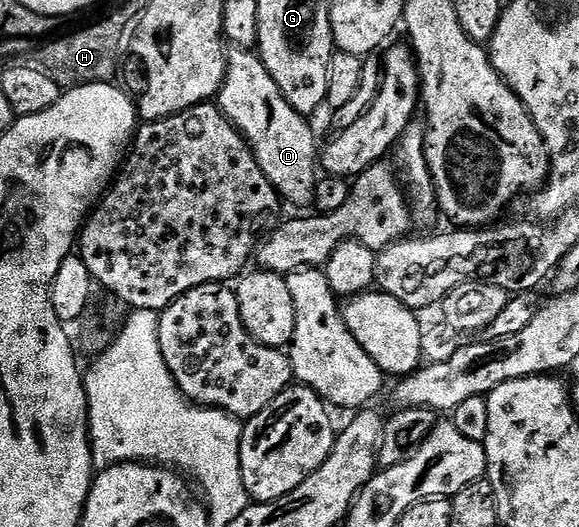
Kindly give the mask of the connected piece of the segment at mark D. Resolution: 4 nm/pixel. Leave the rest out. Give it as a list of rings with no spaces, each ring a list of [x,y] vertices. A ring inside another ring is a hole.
[[[232,48],[227,54],[227,74],[217,94],[220,113],[247,139],[261,171],[289,206],[308,205],[315,199],[317,162],[321,149],[315,146],[315,133],[304,114],[296,111],[273,83],[273,75],[250,49]],[[316,169],[316,173],[315,173]]]

